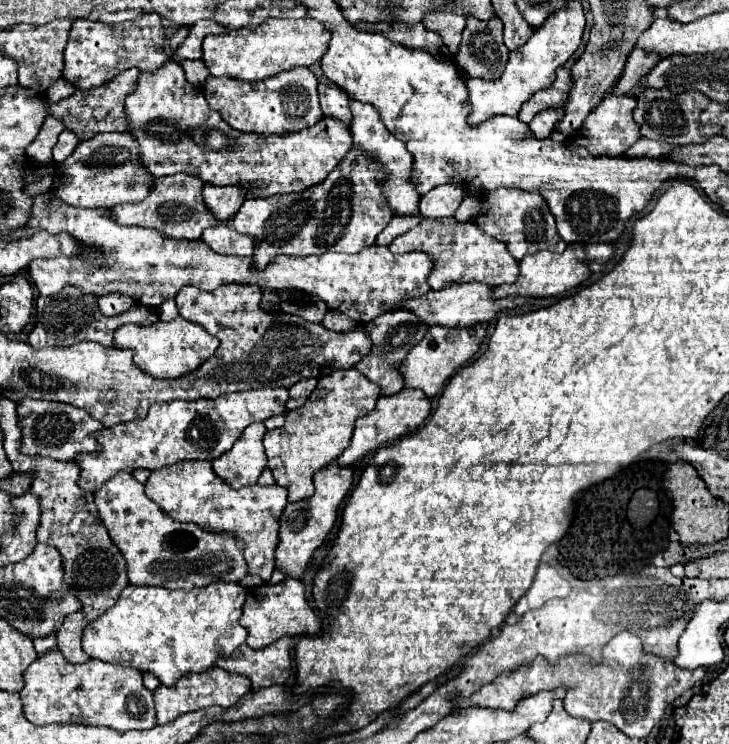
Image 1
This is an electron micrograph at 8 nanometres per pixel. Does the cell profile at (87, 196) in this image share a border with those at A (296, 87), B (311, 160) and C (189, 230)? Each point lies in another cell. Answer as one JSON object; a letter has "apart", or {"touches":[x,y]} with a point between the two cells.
{"A":"apart","B":{"touches":[140,155]},"C":{"touches":[136,203]}}

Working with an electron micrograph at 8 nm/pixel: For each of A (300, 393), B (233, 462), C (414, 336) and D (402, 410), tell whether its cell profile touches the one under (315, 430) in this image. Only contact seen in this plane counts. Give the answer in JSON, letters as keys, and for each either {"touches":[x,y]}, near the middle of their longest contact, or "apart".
{"A":{"touches":[306,399]},"B":{"touches":[264,449]},"C":{"touches":[369,379]},"D":{"touches":[354,426]}}

